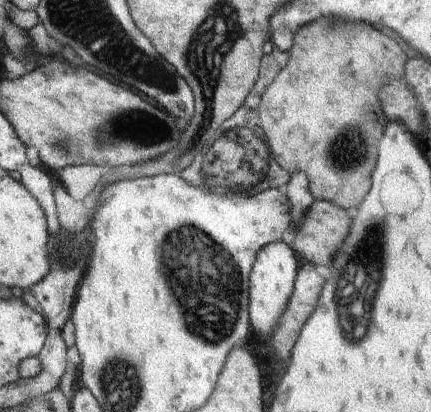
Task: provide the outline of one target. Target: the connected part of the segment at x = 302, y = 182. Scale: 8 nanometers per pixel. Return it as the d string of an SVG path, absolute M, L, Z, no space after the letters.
M296 171L289 174L286 183L285 195L289 202L289 215L291 220L290 230L296 232L307 208L314 200L308 188L308 179L303 172Z

